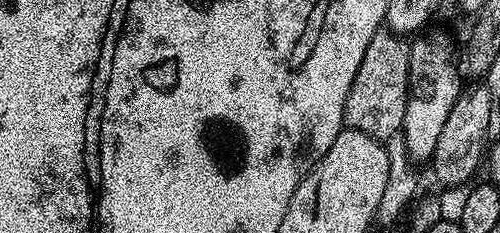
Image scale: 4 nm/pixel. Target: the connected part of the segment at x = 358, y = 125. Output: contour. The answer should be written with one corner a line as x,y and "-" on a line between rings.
388,28
377,30
371,36
359,72
351,80
351,92
347,92
345,126
348,129
367,132
367,136
378,140
400,134
409,95
409,48
410,43
402,35

